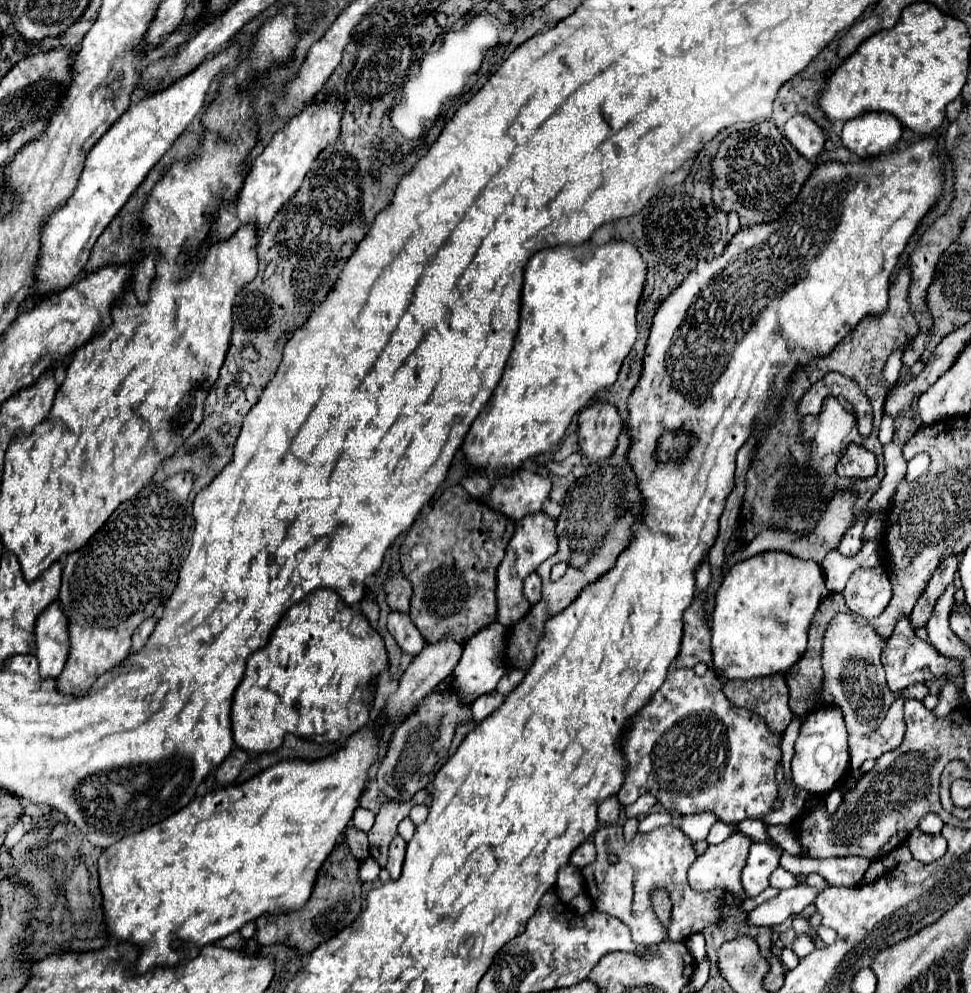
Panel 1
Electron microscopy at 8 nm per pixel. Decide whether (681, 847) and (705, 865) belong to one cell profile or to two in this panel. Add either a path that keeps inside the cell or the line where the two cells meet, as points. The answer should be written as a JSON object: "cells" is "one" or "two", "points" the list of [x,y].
{"cells":"two","points":[[698,857],[688,872],[690,886],[695,891],[700,892],[714,891],[715,889],[722,889],[724,892]]}

